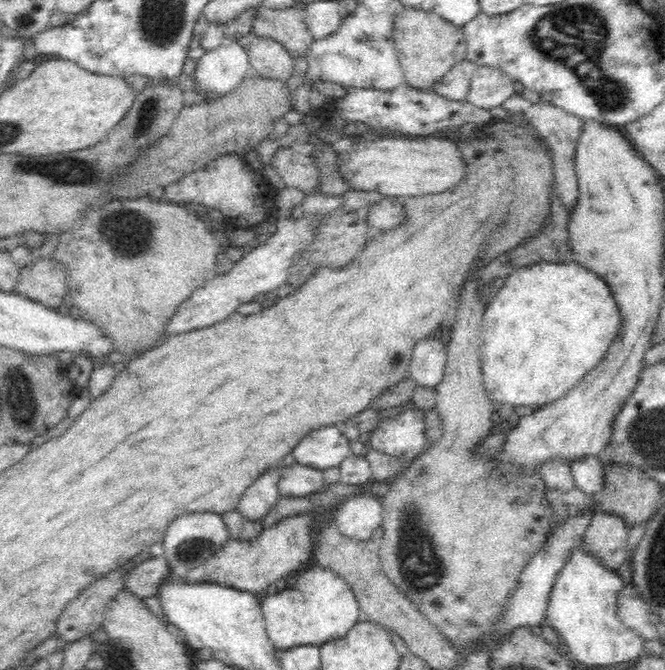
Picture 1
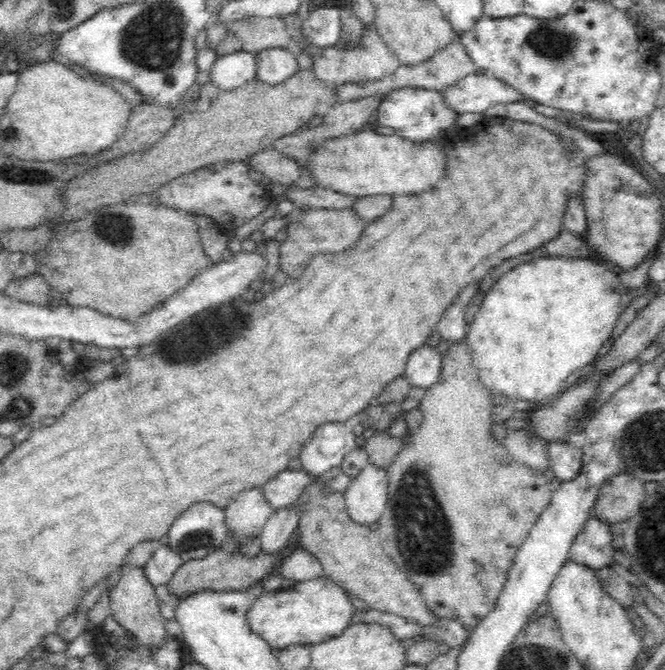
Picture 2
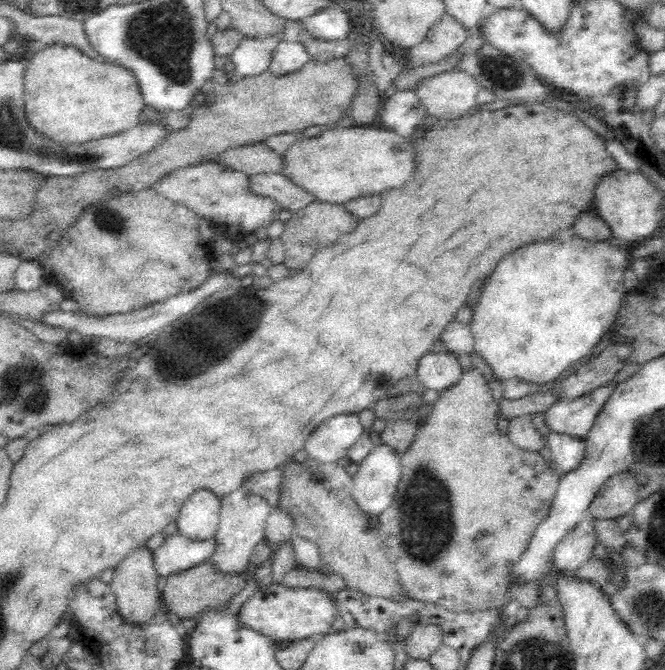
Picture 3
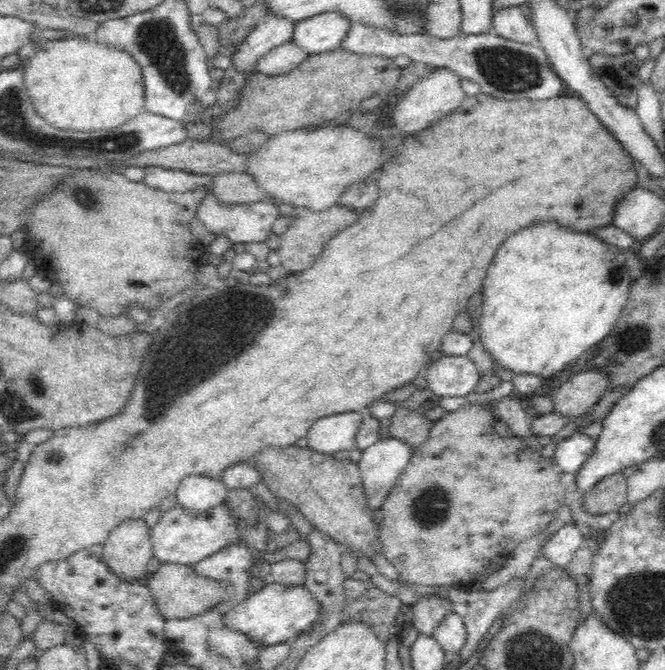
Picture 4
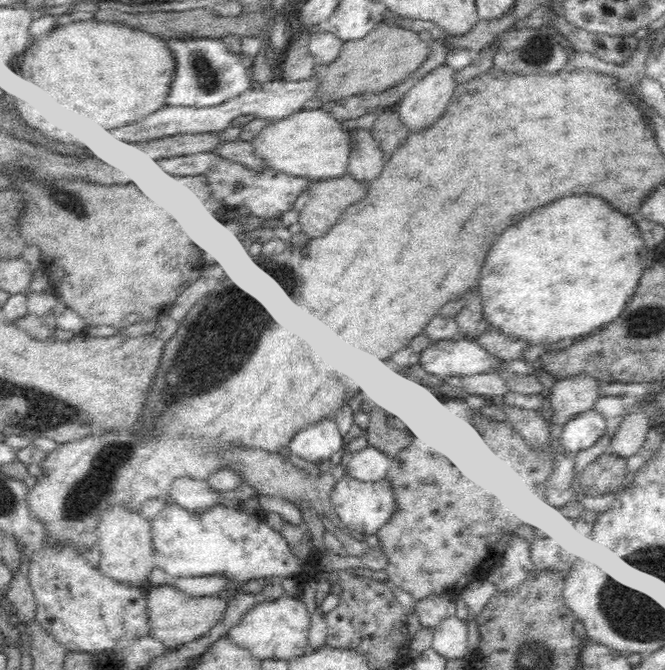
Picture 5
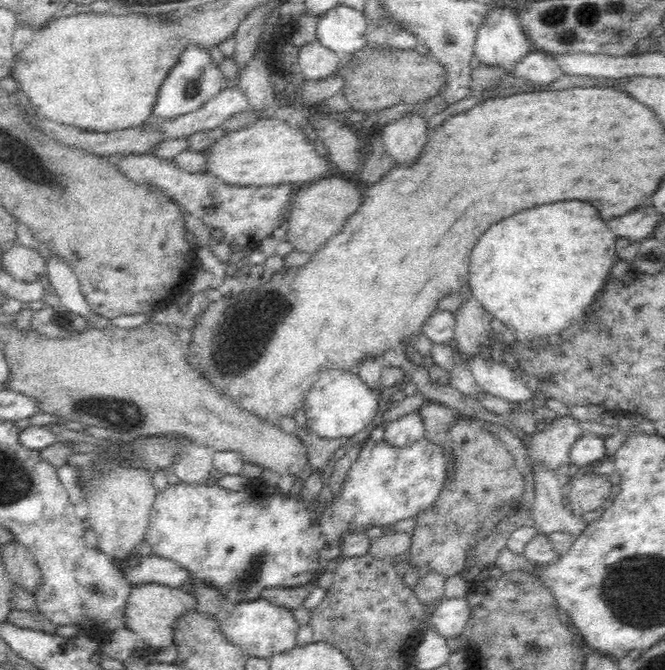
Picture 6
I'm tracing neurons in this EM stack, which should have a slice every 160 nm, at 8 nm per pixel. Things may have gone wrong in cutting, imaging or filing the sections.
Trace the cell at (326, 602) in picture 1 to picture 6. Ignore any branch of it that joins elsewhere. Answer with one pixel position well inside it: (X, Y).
(262, 630)

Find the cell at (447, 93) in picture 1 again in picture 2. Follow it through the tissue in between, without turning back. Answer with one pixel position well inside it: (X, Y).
(452, 63)

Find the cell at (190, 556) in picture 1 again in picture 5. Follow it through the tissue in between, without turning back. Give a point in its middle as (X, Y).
(192, 494)

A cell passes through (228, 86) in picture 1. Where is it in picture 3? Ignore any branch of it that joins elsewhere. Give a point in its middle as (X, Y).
(254, 56)

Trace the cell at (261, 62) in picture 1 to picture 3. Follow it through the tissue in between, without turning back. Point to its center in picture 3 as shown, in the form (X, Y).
(290, 57)

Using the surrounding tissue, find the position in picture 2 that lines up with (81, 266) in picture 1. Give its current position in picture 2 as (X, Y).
(79, 270)

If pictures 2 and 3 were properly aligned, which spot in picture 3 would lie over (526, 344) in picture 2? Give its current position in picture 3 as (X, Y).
(529, 343)

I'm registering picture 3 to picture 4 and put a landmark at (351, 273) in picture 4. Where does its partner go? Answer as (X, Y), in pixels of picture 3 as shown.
(350, 268)

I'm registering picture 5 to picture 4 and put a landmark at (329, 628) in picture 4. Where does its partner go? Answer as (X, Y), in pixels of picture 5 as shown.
(331, 644)

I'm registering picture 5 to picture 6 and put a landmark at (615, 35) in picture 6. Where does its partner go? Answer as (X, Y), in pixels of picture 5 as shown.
(614, 7)

